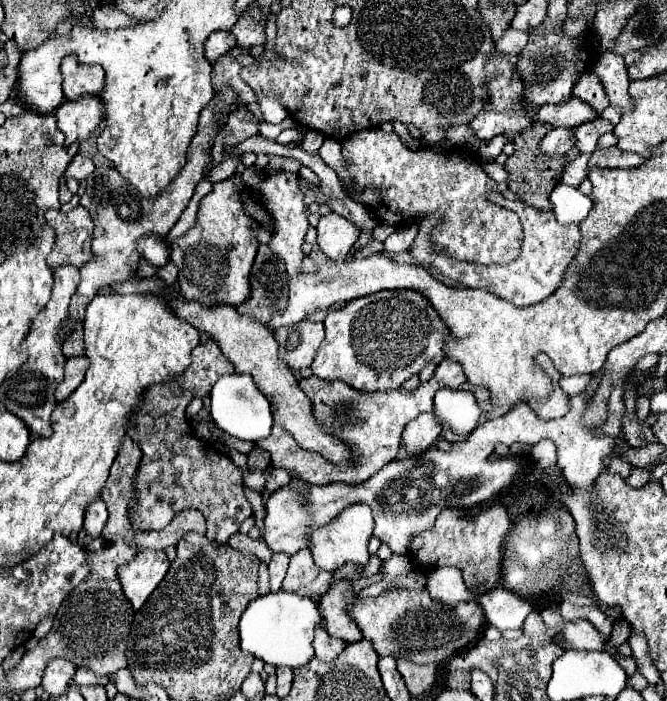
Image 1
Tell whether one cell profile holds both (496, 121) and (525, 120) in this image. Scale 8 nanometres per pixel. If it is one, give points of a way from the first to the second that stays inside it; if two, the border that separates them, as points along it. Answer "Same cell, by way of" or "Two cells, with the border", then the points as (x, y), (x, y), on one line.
Same cell, by way of (510, 123)

